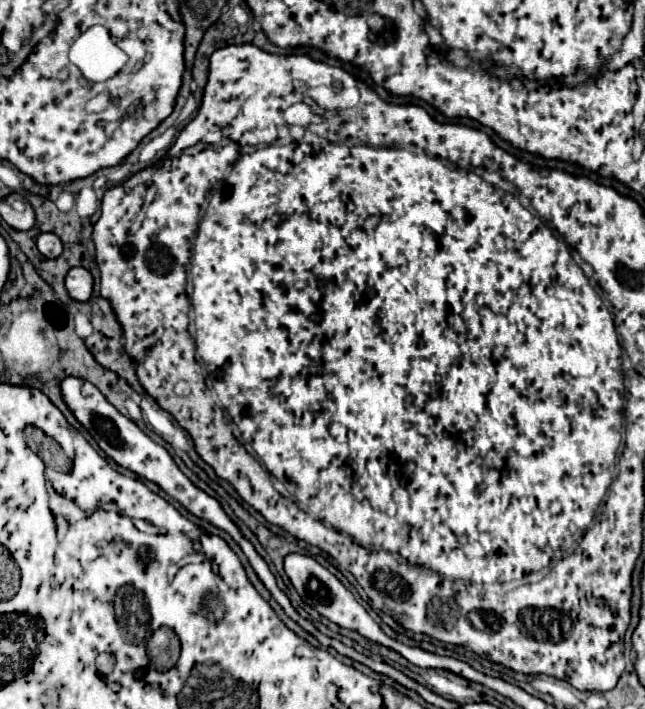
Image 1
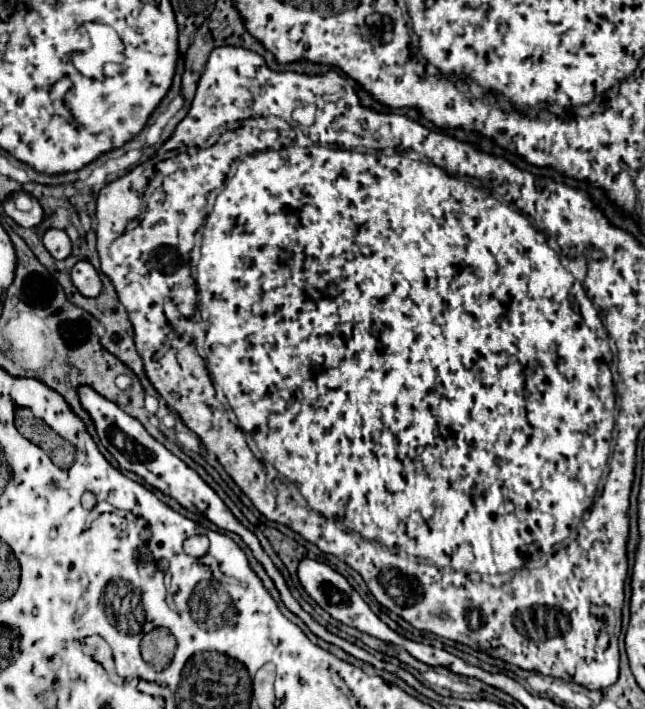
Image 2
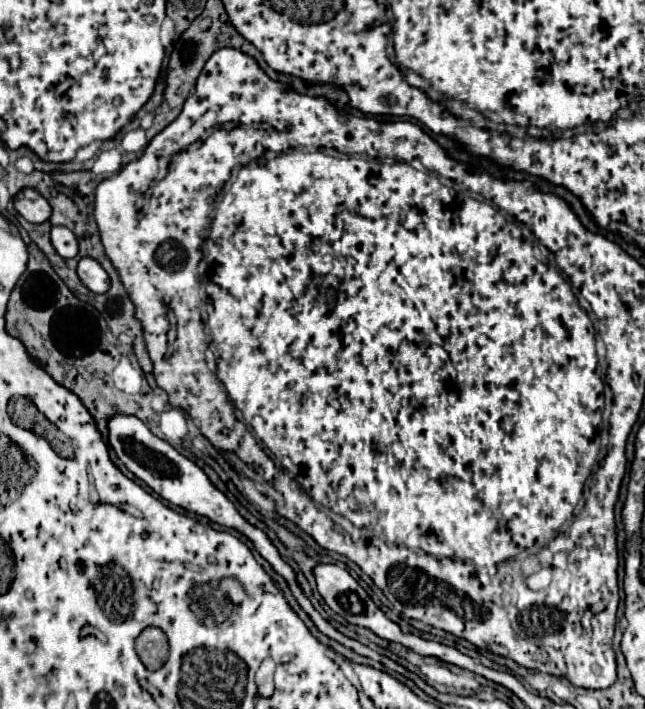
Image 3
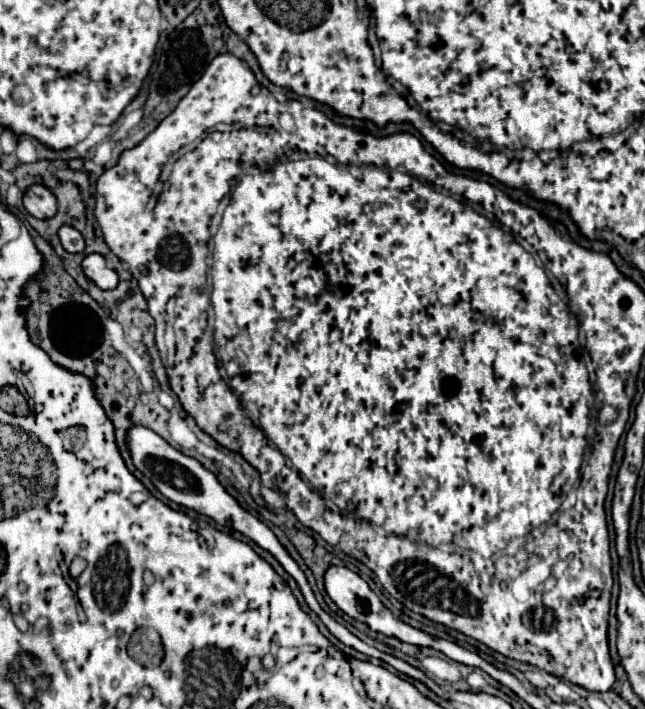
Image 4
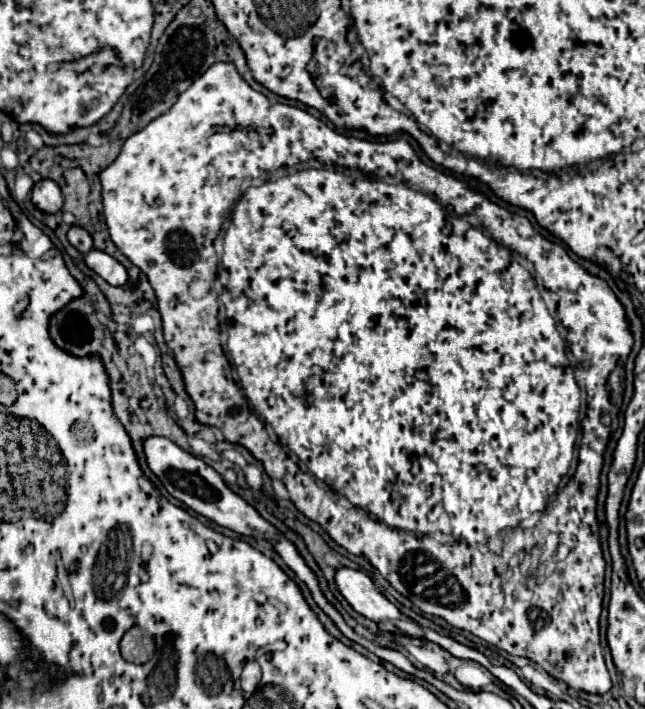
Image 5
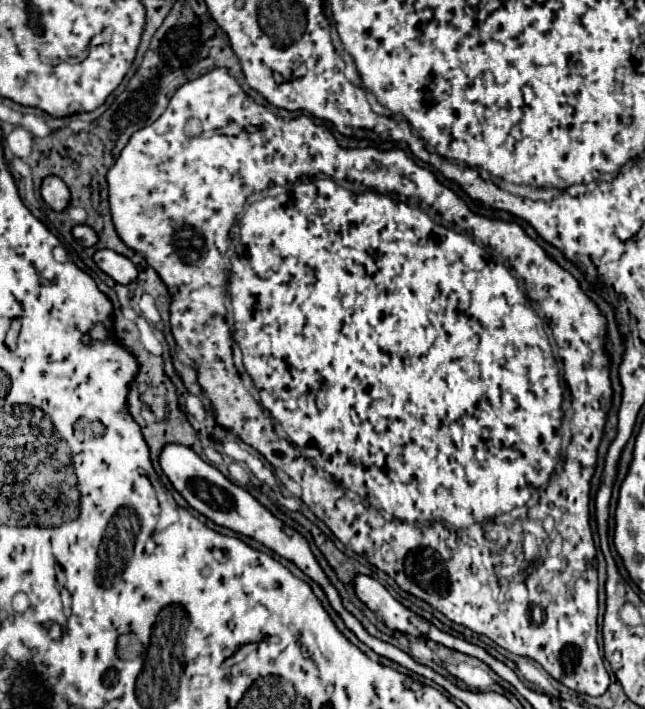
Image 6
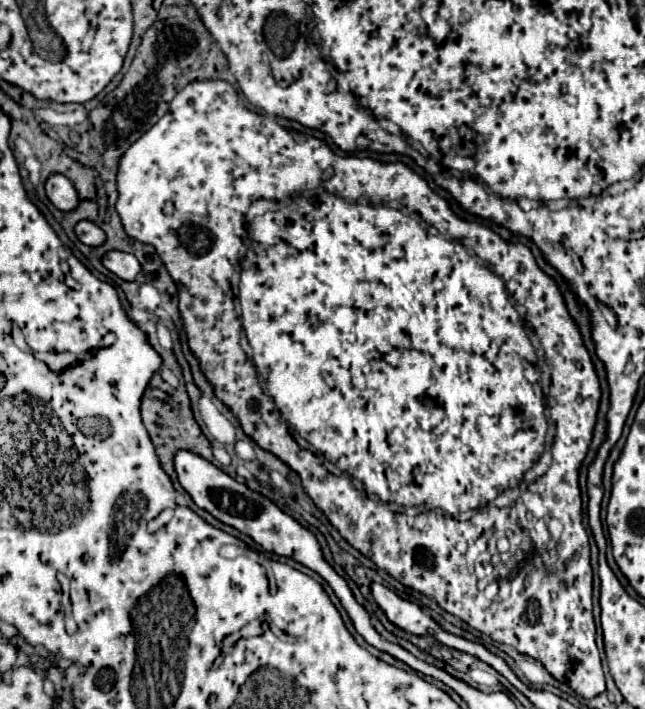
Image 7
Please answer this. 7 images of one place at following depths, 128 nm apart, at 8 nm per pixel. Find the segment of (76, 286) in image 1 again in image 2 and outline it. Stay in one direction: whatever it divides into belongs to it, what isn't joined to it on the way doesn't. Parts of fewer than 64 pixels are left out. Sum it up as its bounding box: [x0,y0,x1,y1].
[70,262,102,298]

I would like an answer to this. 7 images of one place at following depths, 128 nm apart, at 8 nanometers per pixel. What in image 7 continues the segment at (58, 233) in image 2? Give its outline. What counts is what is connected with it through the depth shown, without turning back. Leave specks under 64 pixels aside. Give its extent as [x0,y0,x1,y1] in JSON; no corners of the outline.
[76,220,106,246]

